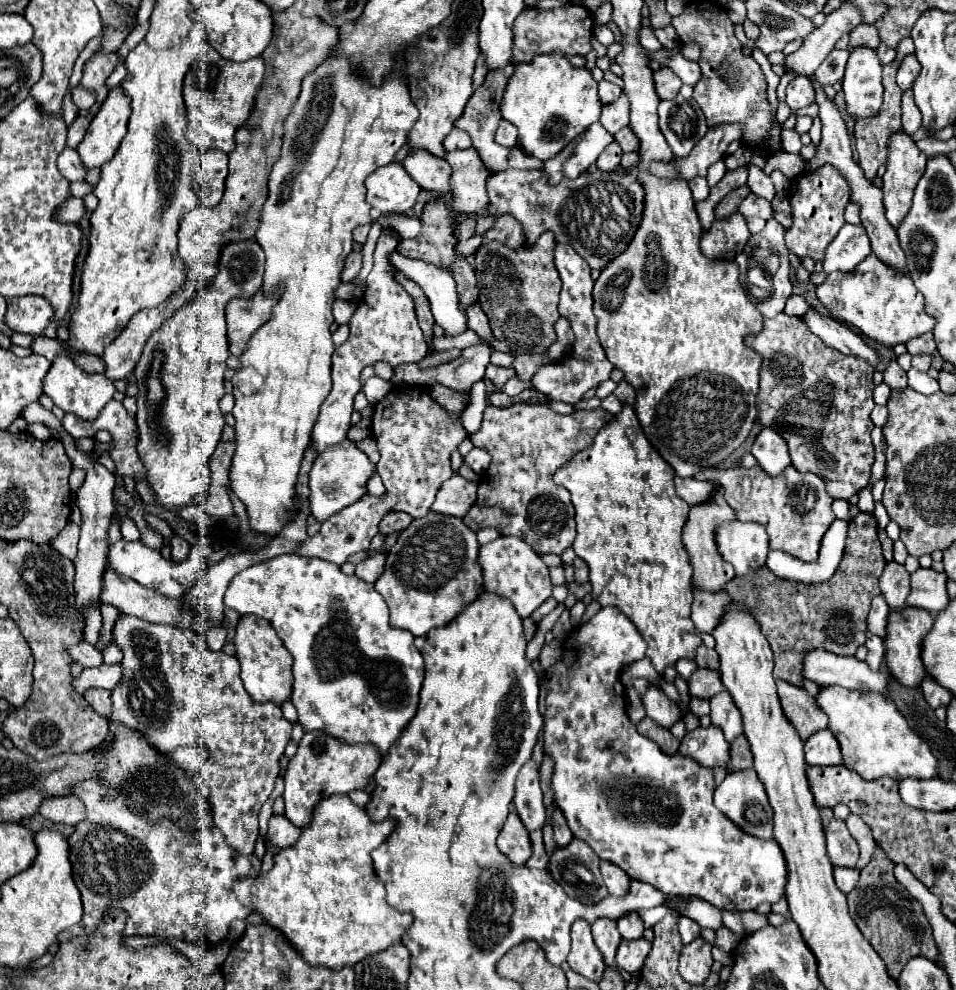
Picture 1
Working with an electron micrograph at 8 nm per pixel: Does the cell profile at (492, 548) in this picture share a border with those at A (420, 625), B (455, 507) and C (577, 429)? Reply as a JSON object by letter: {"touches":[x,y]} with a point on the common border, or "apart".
{"A":{"touches":[480,567]},"B":"apart","C":{"touches":[523,540]}}

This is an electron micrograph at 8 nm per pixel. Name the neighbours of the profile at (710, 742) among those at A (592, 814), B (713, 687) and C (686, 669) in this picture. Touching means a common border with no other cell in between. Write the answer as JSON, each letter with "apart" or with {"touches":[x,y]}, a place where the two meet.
{"A":{"touches":[695,760]},"B":"apart","C":"apart"}

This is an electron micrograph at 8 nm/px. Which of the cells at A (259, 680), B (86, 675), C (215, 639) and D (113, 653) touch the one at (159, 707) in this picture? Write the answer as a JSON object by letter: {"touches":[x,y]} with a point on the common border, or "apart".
{"A":{"touches":[248,691]},"B":{"touches":[120,677]},"C":{"touches":[208,646]},"D":{"touches":[120,650]}}

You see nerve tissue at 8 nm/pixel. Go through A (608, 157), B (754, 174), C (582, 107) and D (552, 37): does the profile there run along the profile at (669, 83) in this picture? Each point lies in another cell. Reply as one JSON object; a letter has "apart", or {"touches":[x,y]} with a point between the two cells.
{"A":"apart","B":"apart","C":"apart","D":"apart"}

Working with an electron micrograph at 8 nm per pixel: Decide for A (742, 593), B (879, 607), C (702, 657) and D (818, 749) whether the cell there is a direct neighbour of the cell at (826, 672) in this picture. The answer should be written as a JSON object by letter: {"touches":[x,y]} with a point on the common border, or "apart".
{"A":{"touches":[819,648]},"B":"apart","C":"apart","D":"apart"}

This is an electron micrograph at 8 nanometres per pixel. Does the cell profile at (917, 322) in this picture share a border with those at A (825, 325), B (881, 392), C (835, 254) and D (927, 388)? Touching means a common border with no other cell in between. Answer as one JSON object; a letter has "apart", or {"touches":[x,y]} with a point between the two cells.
{"A":{"touches":[846,324]},"B":"apart","C":{"touches":[853,268]},"D":"apart"}

